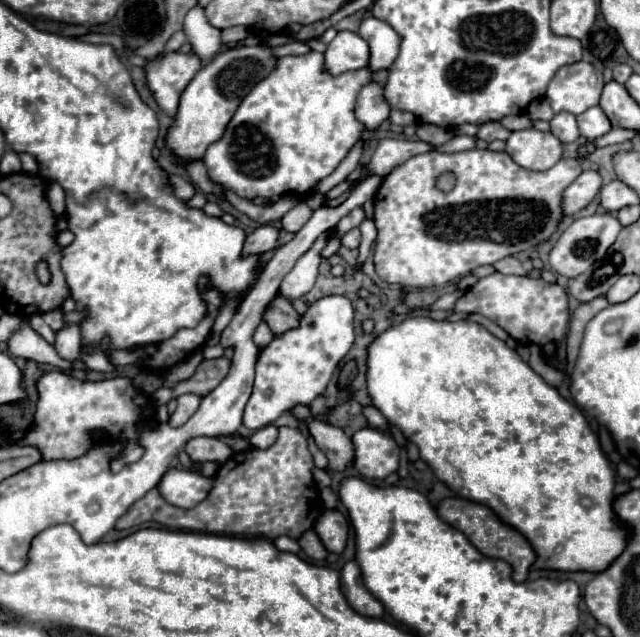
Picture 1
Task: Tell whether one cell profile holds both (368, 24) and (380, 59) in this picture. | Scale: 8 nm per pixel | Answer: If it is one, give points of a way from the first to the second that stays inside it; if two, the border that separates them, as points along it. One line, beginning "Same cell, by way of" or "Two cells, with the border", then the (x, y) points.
Same cell, by way of (381, 27)

